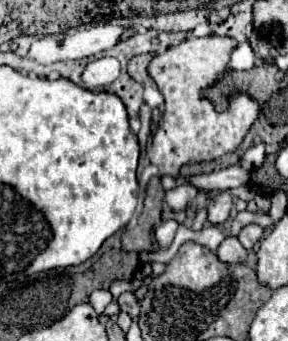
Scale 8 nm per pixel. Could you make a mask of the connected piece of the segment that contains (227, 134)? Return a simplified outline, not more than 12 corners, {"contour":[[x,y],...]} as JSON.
{"contour":[[189,38],[147,72],[165,98],[149,160],[161,176],[235,150],[259,108],[243,94],[217,112],[203,90],[237,40]]}

